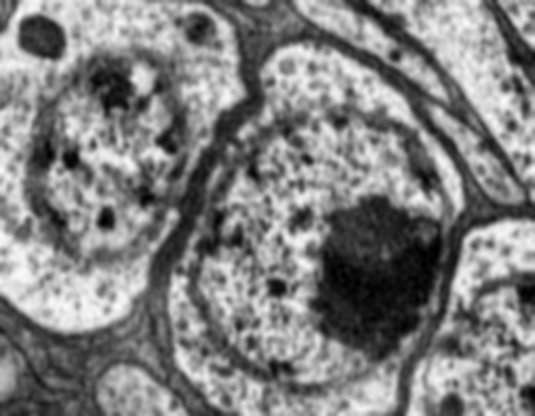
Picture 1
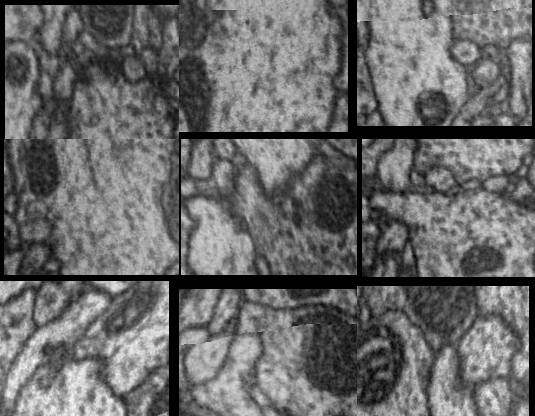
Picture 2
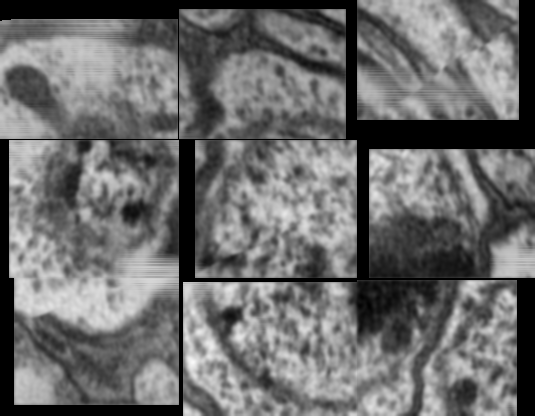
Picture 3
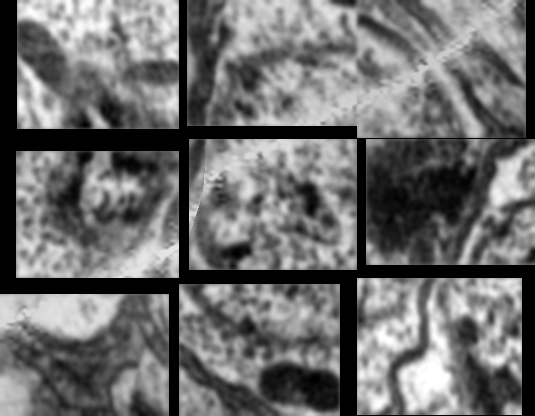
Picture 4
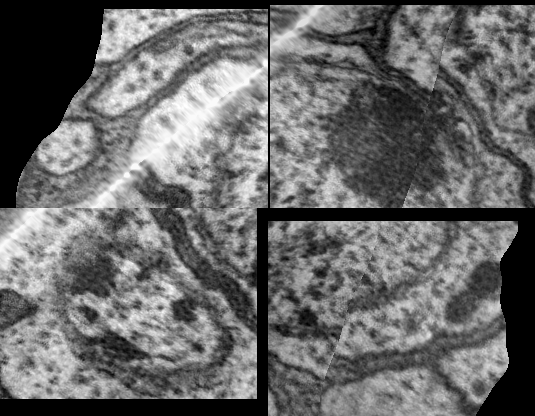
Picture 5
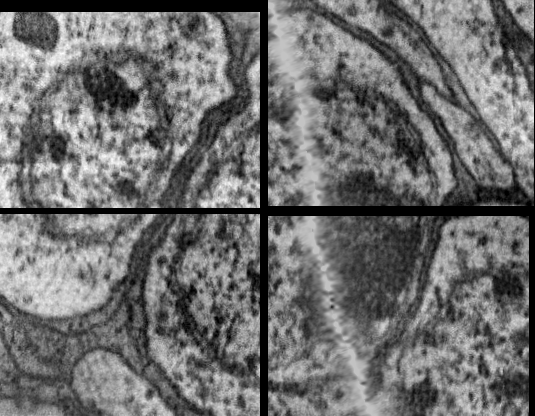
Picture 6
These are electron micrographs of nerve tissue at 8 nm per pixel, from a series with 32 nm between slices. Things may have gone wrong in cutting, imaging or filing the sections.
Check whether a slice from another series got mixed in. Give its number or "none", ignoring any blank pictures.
2

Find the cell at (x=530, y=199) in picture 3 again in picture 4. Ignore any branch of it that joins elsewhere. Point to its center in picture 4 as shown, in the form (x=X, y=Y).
(x=511, y=105)

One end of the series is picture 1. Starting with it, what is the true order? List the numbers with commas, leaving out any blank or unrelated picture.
1, 6, 5, 3, 4

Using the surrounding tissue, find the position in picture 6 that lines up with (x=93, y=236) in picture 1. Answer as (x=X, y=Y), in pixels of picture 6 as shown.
(x=76, y=223)

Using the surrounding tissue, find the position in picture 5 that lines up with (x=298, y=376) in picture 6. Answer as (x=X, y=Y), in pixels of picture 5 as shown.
(x=440, y=229)

